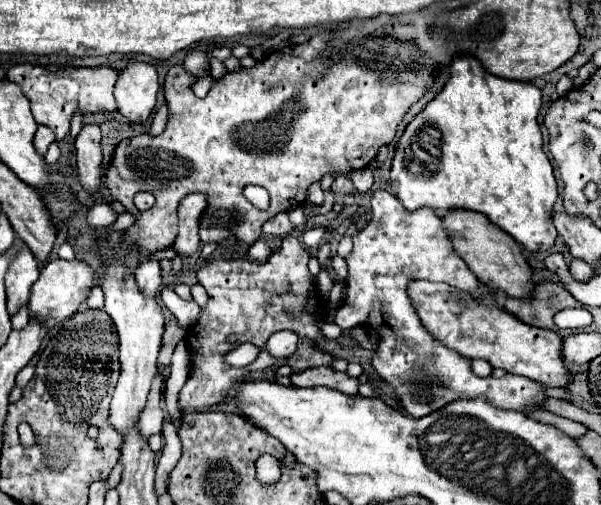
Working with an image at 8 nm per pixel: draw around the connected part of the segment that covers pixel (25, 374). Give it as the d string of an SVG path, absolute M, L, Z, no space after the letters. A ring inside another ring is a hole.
M28 364L25 366L16 376L16 385L20 387L21 389L25 388L27 384L29 383L29 380L33 377L33 374L35 373L35 365L34 364Z

